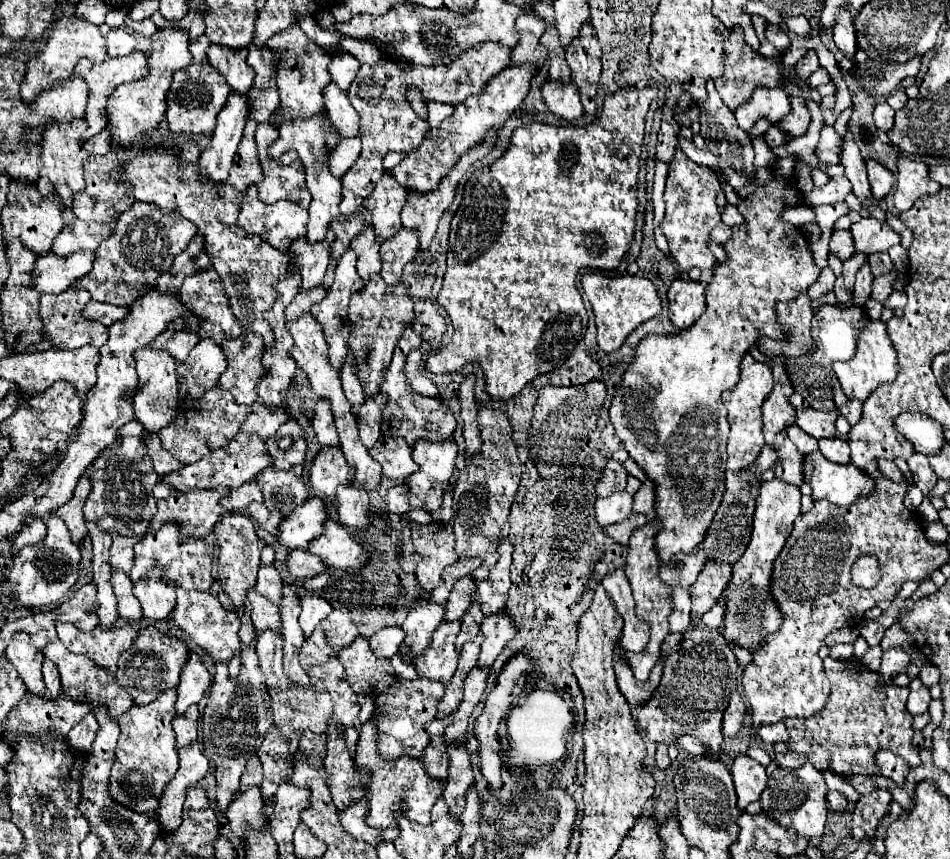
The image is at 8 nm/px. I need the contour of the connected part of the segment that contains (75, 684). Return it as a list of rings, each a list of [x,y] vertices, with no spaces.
[[[60,640],[46,644],[42,654],[46,658],[50,658],[60,672],[60,680],[62,680],[60,696],[62,698],[72,698],[74,702],[88,704],[88,706],[94,706],[94,708],[96,708],[96,702],[104,702],[104,706],[108,706],[108,714],[112,714],[112,718],[120,718],[120,714],[124,714],[124,710],[132,708],[130,696],[116,684],[116,680],[110,674],[106,674],[98,666],[92,666],[92,660],[88,660],[86,656],[78,656],[78,654],[68,652],[66,646],[60,644]]]

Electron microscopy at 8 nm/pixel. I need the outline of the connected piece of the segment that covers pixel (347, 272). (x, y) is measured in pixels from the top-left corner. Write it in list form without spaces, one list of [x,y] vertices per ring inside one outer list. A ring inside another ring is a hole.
[[[348,250],[346,254],[342,254],[342,258],[338,260],[338,266],[336,266],[336,280],[334,284],[330,286],[326,298],[318,304],[314,304],[310,308],[310,314],[320,320],[320,326],[324,330],[324,338],[328,342],[328,350],[330,350],[330,362],[332,366],[336,366],[336,370],[340,370],[340,366],[344,364],[344,358],[348,354],[348,334],[350,334],[350,326],[348,326],[348,300],[350,296],[360,290],[364,286],[364,282],[360,280],[358,272],[356,272],[356,254],[352,250]]]

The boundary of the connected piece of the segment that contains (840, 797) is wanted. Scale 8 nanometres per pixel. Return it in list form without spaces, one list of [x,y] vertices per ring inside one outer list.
[[[828,792],[828,804],[830,804],[830,808],[832,810],[836,810],[836,812],[844,812],[846,810],[846,806],[848,806],[848,800],[846,800],[846,796],[844,794],[840,794],[840,792]]]

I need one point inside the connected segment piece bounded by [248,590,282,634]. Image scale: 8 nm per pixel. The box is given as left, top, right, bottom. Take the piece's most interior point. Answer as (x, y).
(264, 615)

